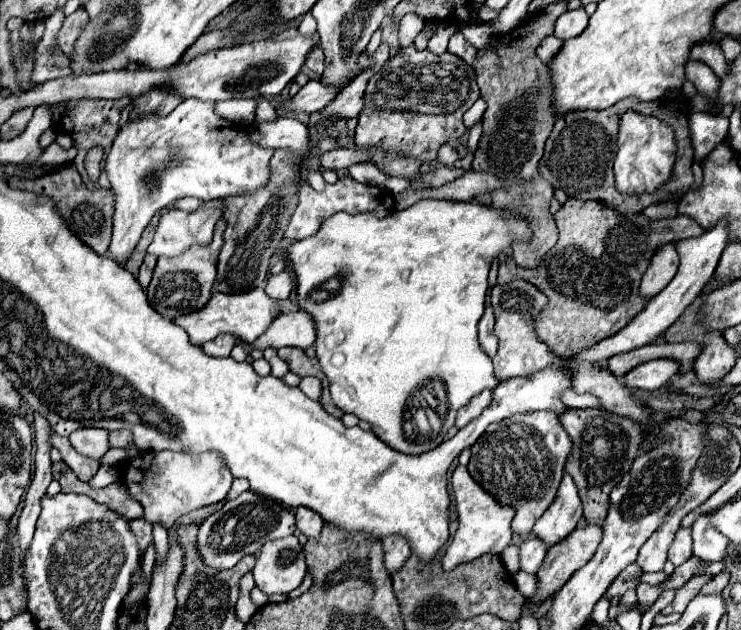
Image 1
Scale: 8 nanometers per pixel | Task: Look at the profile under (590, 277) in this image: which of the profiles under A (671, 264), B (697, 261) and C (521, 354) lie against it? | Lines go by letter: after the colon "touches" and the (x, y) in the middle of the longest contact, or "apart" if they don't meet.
A: touches (647, 268)
B: touches (610, 335)
C: touches (539, 313)

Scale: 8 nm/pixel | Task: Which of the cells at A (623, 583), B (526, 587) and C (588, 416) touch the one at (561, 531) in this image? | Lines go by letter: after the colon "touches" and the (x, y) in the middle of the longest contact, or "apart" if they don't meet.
A: apart
B: apart
C: touches (578, 493)

